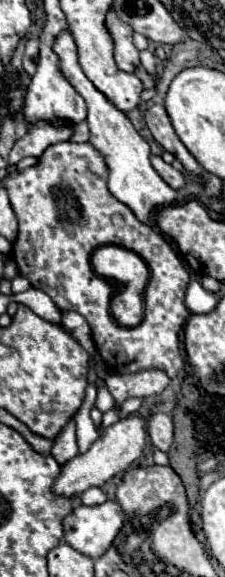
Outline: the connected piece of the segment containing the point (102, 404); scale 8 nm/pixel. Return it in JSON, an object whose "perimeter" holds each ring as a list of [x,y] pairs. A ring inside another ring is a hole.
{"perimeter":[[[100,386],[98,398],[96,398],[96,408],[98,408],[100,412],[106,412],[106,410],[110,410],[112,406],[114,406],[114,400],[112,400],[110,392],[106,390],[106,386]]]}

